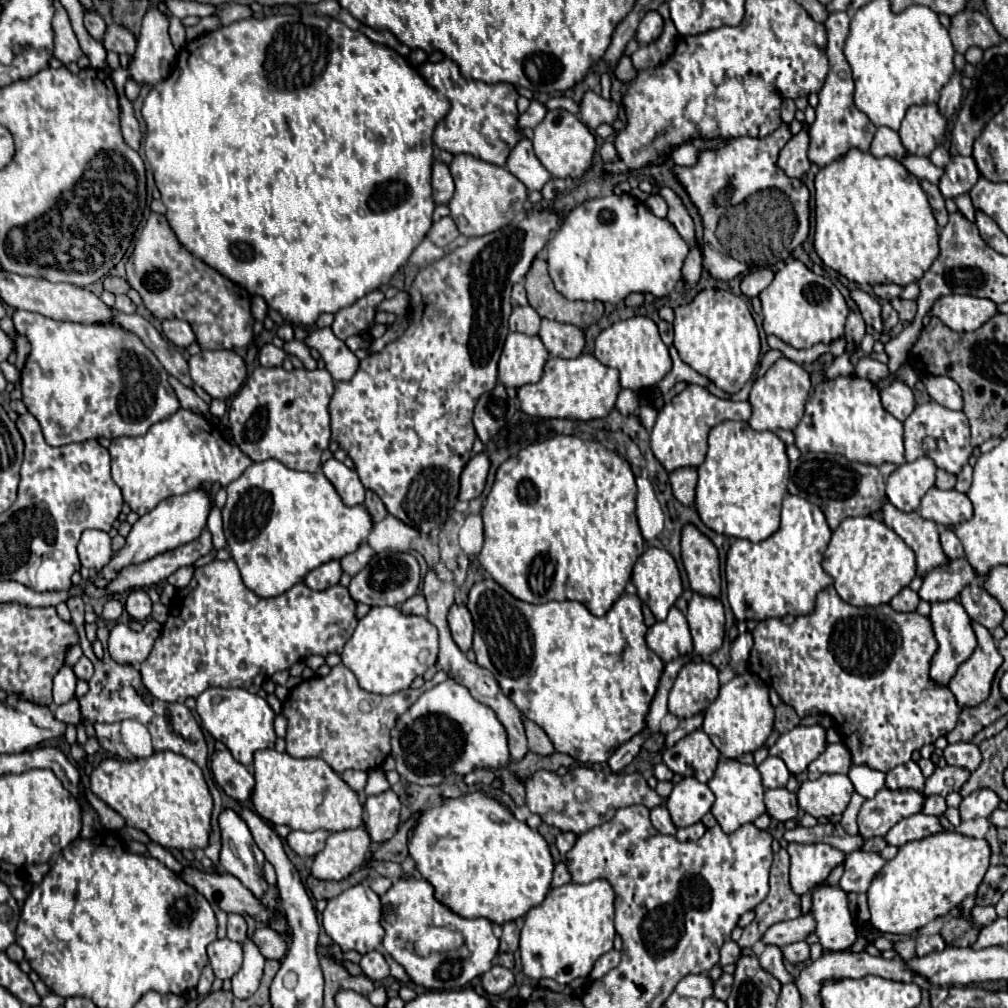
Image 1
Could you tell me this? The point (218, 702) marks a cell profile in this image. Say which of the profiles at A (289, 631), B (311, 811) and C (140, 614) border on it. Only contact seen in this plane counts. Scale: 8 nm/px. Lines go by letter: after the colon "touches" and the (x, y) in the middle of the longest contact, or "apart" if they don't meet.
A: touches (220, 687)
B: touches (255, 751)
C: apart

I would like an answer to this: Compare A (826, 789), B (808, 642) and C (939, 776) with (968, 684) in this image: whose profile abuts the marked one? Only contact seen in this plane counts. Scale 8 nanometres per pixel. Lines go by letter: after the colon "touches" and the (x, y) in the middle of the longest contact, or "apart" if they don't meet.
A: apart
B: touches (954, 696)
C: apart

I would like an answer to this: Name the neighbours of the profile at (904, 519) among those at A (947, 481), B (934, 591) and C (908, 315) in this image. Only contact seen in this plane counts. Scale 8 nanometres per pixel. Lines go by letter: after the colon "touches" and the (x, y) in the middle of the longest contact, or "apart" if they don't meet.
A: apart
B: touches (936, 566)
C: apart

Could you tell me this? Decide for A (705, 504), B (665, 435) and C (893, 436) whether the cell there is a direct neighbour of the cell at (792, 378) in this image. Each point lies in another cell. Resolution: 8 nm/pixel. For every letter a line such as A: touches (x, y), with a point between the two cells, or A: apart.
A: touches (759, 430)
B: touches (751, 410)
C: touches (804, 410)

